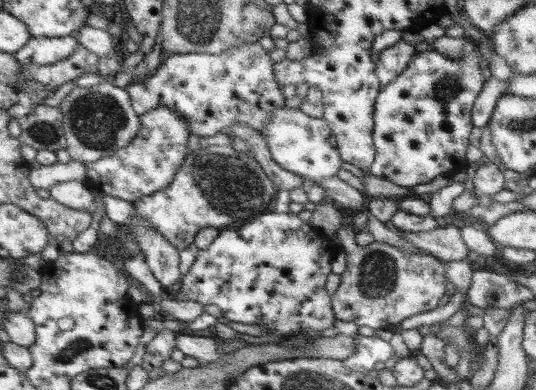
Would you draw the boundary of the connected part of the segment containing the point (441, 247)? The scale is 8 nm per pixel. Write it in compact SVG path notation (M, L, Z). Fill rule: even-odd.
M449 221L431 231L400 231L400 236L419 252L432 255L441 262L467 261L470 252L461 238L460 226Z

